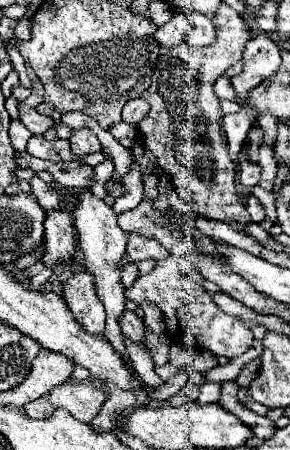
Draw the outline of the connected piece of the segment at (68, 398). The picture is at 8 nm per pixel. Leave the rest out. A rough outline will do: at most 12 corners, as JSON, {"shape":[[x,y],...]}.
{"shape":[[63,383],[23,409],[67,409],[89,423],[105,393],[91,383]]}

